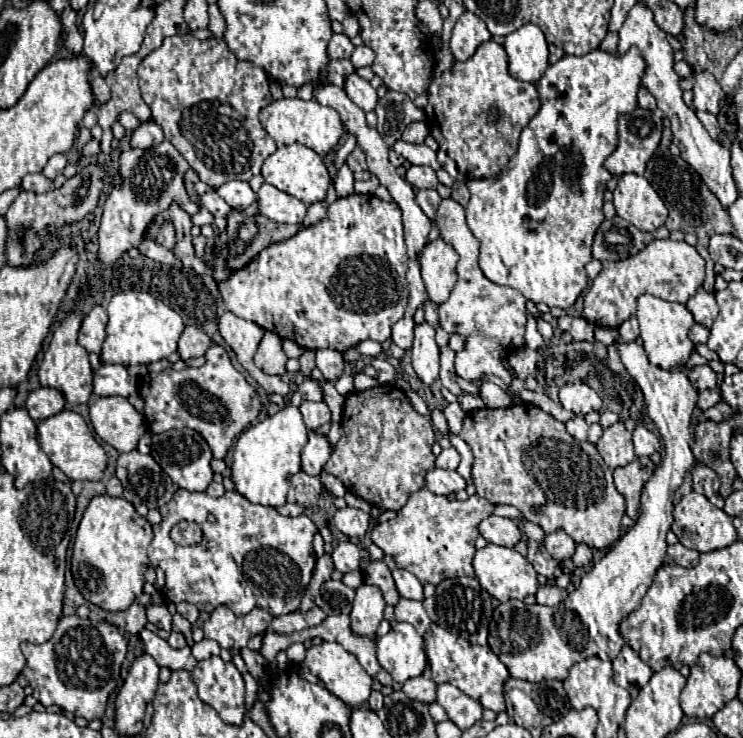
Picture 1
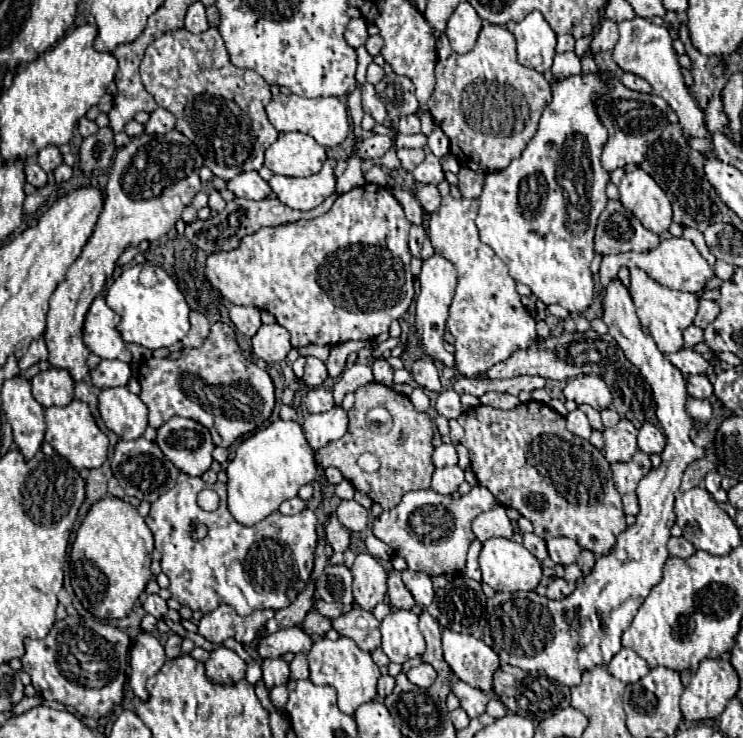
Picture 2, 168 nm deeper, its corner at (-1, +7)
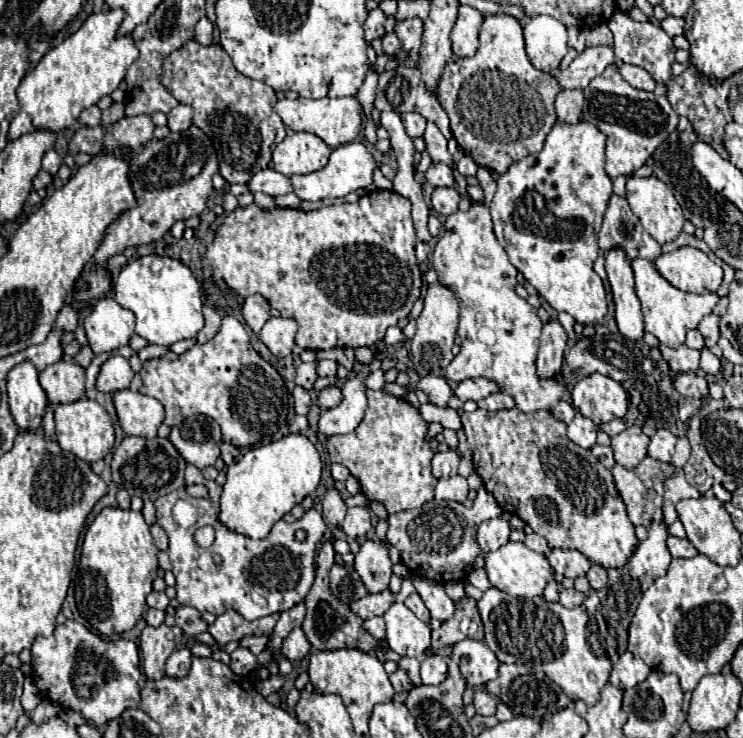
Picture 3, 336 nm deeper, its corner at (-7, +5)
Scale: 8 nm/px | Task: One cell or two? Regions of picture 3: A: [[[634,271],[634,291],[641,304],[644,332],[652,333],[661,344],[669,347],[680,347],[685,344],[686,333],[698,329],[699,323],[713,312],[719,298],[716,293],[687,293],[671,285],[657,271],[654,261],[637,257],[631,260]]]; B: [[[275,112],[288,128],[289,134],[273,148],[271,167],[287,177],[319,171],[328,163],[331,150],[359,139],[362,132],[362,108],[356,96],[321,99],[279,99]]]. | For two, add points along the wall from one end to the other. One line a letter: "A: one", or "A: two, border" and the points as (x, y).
A: one
B: two, border (289, 132), (300, 130), (313, 132), (330, 150)

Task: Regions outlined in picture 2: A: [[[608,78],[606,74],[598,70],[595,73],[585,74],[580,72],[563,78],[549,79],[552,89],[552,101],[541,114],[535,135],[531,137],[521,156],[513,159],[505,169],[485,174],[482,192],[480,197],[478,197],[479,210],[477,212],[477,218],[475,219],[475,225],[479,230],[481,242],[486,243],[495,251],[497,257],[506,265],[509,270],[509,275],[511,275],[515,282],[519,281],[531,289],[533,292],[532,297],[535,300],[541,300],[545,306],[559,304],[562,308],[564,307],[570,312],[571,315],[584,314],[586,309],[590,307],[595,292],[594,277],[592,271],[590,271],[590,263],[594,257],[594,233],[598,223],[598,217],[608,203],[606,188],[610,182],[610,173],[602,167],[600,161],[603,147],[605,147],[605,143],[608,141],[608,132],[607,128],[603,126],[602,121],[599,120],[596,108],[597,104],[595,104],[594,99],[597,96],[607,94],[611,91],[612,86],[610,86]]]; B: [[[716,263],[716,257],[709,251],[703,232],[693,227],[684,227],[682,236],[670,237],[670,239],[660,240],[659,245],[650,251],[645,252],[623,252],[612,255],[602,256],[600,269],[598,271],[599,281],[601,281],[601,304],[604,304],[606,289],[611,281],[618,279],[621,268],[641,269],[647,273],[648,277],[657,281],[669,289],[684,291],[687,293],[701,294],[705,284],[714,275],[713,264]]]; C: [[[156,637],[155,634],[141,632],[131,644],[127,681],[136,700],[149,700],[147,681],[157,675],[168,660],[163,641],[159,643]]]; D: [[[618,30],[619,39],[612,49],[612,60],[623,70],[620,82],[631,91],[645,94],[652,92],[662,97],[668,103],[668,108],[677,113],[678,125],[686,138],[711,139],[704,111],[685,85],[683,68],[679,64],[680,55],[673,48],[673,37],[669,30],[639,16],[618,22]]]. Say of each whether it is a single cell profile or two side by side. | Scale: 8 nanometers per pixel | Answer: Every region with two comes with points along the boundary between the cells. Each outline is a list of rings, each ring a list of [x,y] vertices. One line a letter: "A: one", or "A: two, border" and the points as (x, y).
A: one
B: two, border (682, 237), (687, 238), (711, 266)
C: one
D: two, border (623, 72), (633, 72), (641, 76), (648, 83), (652, 92)

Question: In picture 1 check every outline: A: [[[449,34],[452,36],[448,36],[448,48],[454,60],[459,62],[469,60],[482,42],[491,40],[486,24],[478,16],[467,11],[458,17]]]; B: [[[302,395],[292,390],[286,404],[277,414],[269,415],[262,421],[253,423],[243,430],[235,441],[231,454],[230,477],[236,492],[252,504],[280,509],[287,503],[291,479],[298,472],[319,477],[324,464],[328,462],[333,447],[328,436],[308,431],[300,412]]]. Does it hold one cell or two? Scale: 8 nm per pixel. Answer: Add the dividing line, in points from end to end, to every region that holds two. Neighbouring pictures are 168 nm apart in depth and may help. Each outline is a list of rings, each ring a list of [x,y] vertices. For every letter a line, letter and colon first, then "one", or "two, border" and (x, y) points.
A: one
B: two, border (309, 431), (300, 452), (301, 470)

